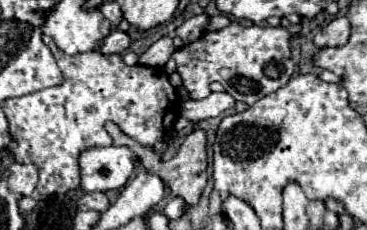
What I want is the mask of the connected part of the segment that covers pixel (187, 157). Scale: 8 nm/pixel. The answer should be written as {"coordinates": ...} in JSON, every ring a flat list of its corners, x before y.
{"coordinates":[[107,122,107,124,105,124,105,130,107,130,109,136,113,138,113,144,115,144,115,146,131,146,146,170,159,174,159,176,163,178,163,182,171,188,173,196,183,198,185,204,187,204,189,208,195,206,195,204,199,202,201,192,203,192,203,188,205,188,205,184,207,184,207,156,205,156,207,136,205,136,203,130,193,130,193,132,183,140,183,144,181,144,177,156,171,158,171,160,167,160,167,162,161,160,161,158,157,158,156,150,151,146,147,146,147,144,139,144,139,142,135,142,133,138,129,138,127,134,123,134,123,130,121,130,117,124]]}

